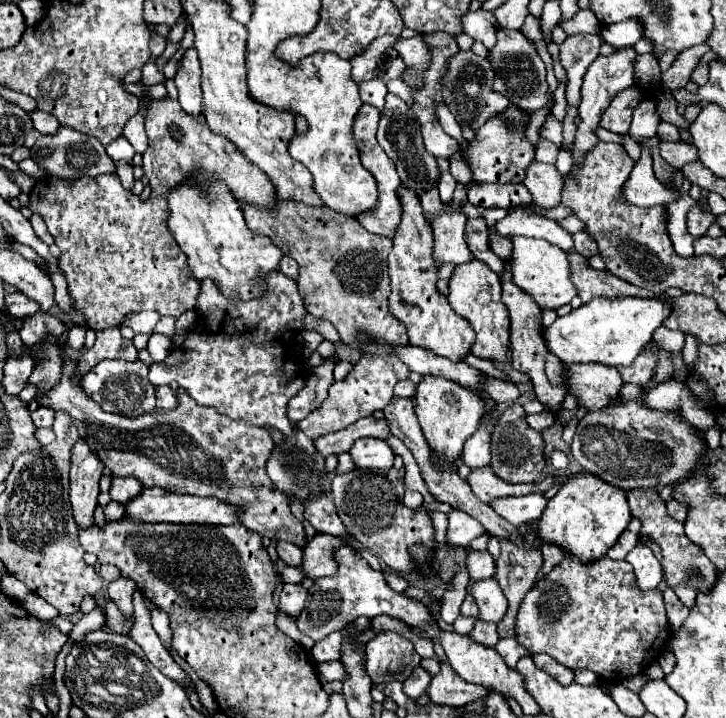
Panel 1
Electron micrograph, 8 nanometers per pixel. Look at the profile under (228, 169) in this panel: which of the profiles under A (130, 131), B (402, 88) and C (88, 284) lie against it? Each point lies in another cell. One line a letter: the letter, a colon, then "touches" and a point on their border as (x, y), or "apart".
A: touches (145, 133)
B: apart
C: touches (158, 194)

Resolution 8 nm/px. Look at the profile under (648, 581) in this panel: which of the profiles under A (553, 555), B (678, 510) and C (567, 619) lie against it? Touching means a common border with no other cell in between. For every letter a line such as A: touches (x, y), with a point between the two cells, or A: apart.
A: apart
B: apart
C: touches (633, 578)

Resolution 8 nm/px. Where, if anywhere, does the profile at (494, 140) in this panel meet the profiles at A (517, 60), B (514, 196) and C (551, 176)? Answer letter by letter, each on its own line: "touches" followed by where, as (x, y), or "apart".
A: touches (519, 108)
B: touches (496, 183)
C: touches (526, 171)

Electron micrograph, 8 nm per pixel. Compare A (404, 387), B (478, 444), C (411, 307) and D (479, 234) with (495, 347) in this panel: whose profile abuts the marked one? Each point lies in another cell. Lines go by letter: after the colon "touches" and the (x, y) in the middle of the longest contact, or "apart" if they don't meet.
A: apart
B: apart
C: touches (464, 319)
D: touches (486, 265)

